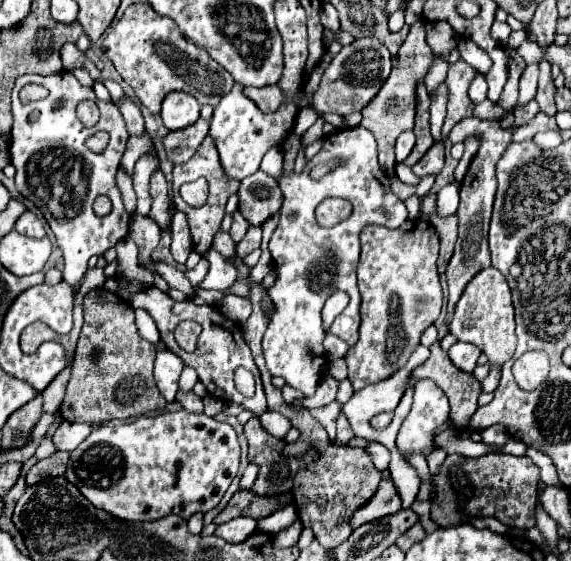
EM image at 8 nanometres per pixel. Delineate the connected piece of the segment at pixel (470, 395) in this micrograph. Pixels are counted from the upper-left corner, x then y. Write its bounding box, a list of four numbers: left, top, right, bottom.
[411,340,481,430]

